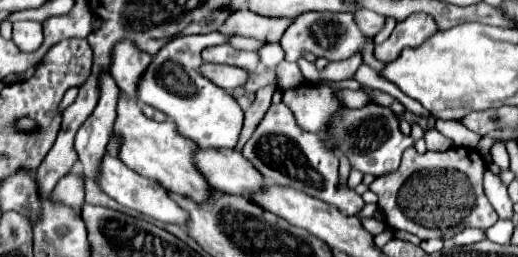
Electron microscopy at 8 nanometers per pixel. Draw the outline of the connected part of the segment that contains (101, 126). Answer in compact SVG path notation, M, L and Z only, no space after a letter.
M105 75L105 79L101 79L101 103L97 103L93 115L79 127L75 135L75 151L83 163L83 173L91 179L93 171L97 171L97 155L101 155L109 143L109 127L113 127L117 95L117 83L111 75Z

